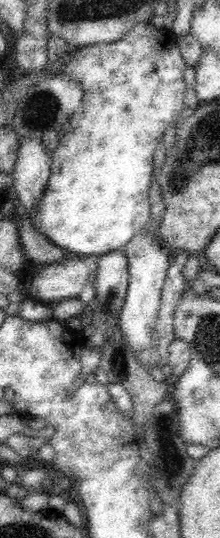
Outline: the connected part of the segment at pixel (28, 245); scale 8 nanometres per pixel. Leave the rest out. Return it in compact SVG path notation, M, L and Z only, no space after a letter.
M25 215L17 220L20 233L20 243L26 259L36 263L51 264L66 259L66 251L50 242L32 224L31 219Z

